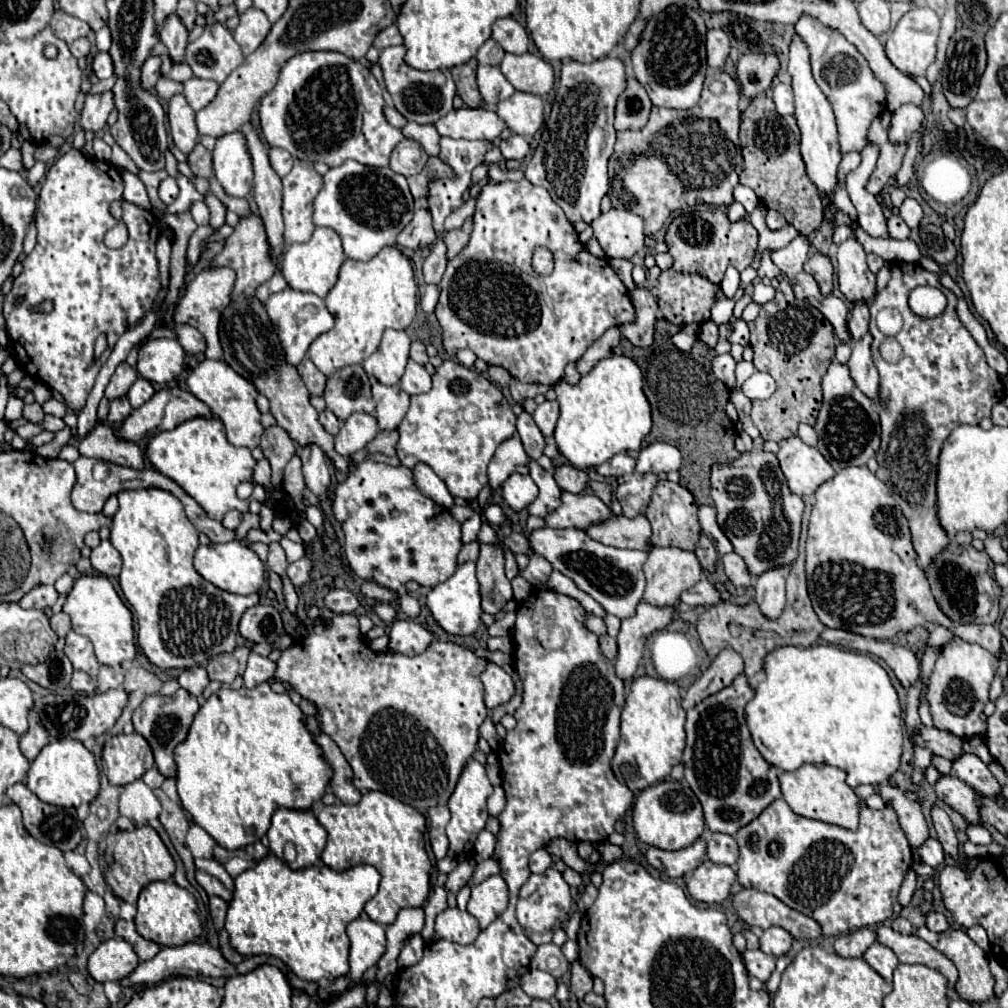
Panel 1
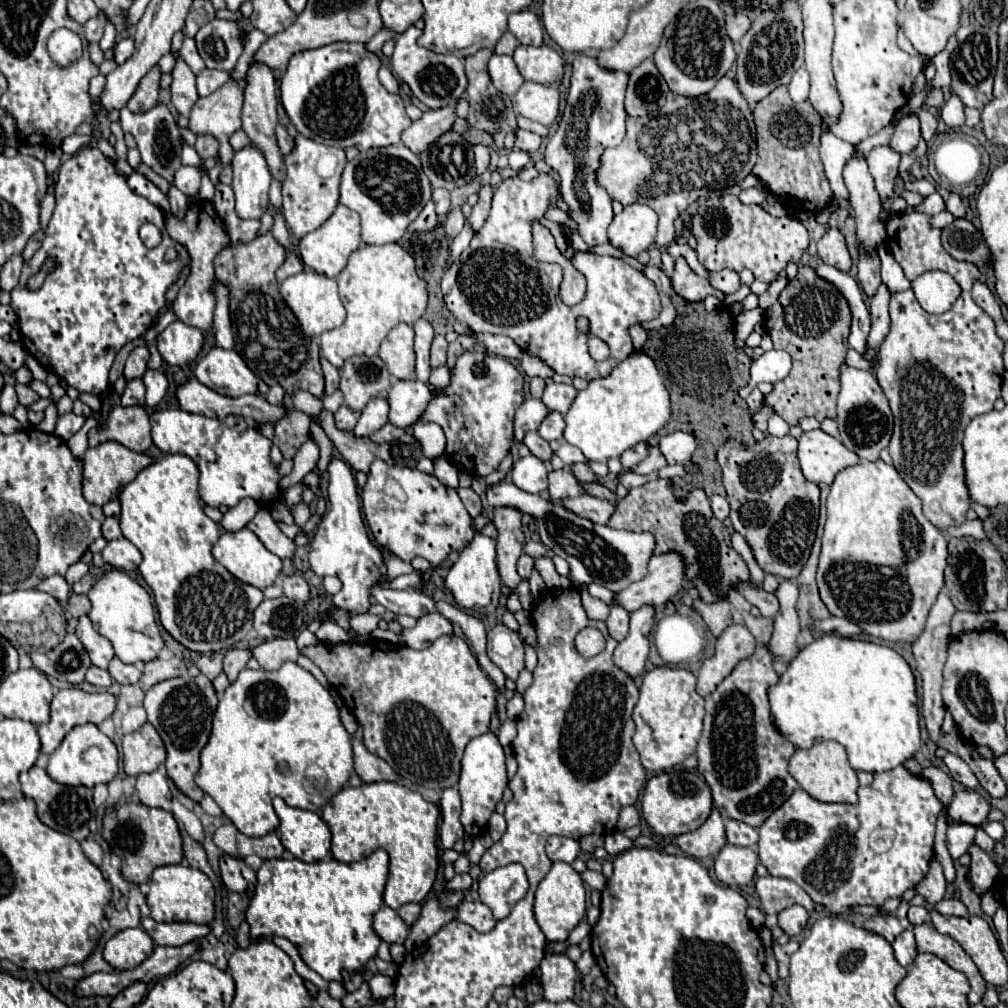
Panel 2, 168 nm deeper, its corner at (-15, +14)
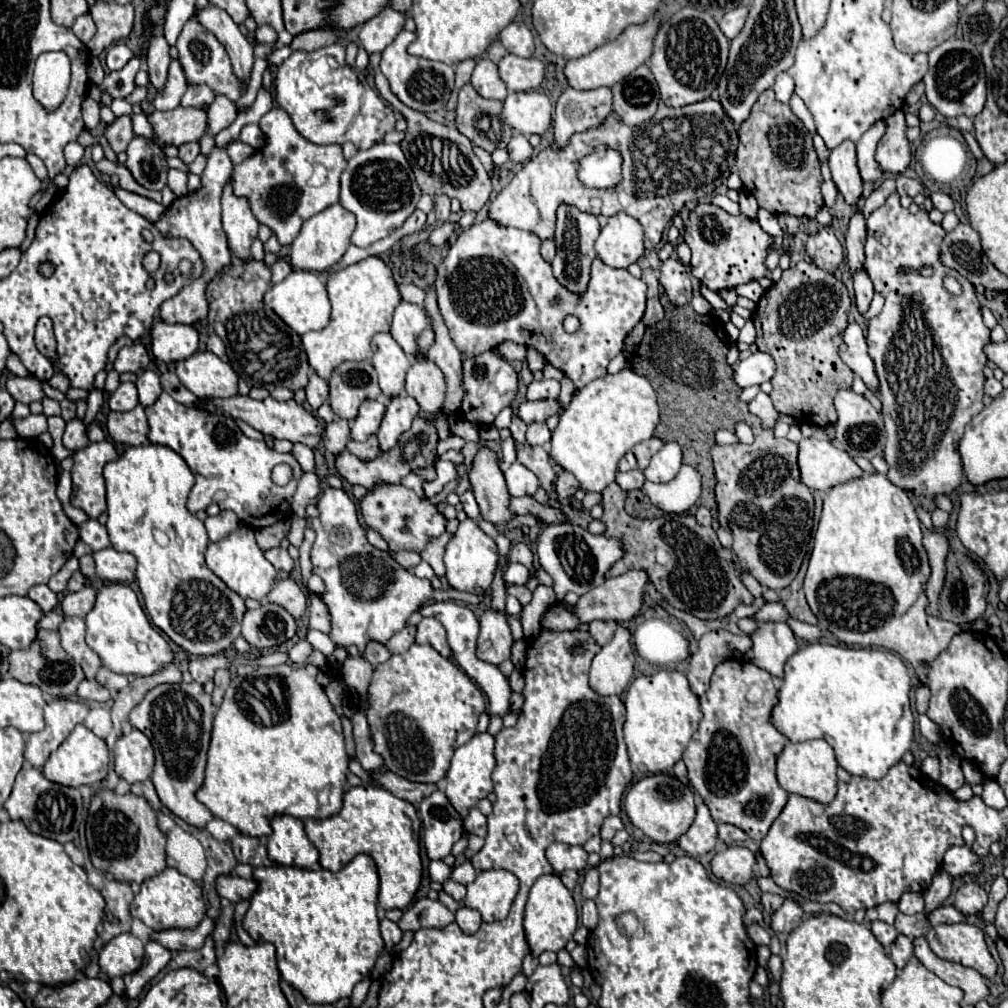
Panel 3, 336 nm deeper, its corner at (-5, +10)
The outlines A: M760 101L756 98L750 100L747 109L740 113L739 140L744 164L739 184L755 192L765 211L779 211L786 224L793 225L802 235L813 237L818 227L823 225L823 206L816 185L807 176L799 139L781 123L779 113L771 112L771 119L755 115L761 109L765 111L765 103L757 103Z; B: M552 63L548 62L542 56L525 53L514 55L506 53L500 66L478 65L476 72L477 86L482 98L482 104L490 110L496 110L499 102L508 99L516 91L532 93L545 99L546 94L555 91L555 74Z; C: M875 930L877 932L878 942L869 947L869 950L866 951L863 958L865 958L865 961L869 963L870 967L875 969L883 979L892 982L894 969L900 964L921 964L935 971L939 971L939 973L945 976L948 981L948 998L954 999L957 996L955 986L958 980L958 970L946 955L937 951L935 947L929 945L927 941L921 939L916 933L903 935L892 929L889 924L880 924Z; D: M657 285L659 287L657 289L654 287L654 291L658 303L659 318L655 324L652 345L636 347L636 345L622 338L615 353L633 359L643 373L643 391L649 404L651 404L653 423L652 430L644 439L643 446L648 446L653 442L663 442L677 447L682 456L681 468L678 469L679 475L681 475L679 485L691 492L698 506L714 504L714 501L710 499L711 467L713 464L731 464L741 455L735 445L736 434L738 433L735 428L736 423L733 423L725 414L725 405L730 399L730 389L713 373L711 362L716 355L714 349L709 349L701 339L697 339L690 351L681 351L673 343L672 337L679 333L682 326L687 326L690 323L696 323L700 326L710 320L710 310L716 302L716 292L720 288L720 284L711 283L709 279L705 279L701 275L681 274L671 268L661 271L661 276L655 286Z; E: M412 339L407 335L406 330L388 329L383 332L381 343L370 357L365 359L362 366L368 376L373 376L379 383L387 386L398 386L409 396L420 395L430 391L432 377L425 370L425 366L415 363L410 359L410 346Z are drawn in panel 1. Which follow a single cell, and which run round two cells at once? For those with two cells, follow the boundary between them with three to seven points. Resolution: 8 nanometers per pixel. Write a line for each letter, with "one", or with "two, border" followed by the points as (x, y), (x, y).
A: one
B: two, border (500, 66), (502, 74), (516, 90)
C: two, border (877, 942), (885, 944), (898, 958), (900, 963)
D: two, border (659, 315), (661, 314), (668, 320), (681, 326)
E: two, border (409, 357), (406, 360), (398, 385)

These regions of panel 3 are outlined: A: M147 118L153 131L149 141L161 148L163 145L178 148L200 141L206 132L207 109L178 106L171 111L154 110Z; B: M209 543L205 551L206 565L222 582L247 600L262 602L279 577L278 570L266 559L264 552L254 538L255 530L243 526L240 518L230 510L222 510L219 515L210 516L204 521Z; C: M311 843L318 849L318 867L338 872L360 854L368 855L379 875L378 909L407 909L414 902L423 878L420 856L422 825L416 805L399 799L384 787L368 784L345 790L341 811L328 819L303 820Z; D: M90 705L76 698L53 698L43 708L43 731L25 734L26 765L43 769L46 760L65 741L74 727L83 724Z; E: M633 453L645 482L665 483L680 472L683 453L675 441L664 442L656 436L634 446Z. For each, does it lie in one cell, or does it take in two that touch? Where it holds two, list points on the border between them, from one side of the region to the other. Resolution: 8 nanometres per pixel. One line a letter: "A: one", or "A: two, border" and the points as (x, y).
A: one
B: two, border (242, 526), (219, 540), (211, 542)
C: one
D: one
E: two, border (665, 442), (649, 459), (648, 464), (643, 470)

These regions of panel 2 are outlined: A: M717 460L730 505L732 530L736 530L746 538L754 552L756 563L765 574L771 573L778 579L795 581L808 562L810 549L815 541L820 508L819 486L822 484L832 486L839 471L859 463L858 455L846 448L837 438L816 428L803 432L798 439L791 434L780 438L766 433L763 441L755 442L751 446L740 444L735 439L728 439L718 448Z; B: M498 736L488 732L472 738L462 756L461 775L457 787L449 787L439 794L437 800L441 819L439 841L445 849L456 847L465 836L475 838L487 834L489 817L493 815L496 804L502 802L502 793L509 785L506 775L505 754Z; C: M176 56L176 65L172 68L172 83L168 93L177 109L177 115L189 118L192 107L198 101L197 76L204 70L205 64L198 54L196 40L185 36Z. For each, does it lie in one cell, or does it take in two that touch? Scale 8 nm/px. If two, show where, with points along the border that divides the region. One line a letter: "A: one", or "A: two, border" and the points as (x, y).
A: two, border (797, 439), (796, 454), (800, 470), (810, 481), (816, 482), (819, 485)
B: two, border (457, 787), (460, 797), (459, 820), (465, 835)
C: two, border (177, 52), (188, 67), (197, 75)

